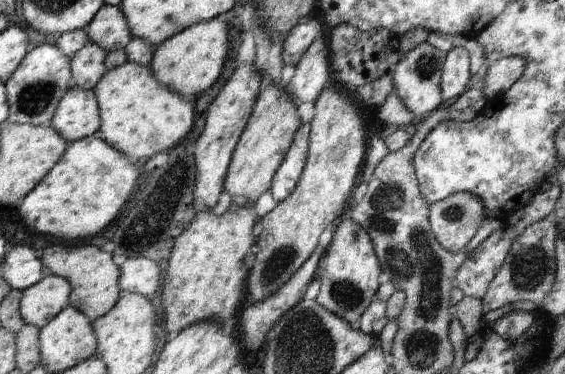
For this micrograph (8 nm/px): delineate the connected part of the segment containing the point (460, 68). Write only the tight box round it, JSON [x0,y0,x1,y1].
[441,45,471,99]

